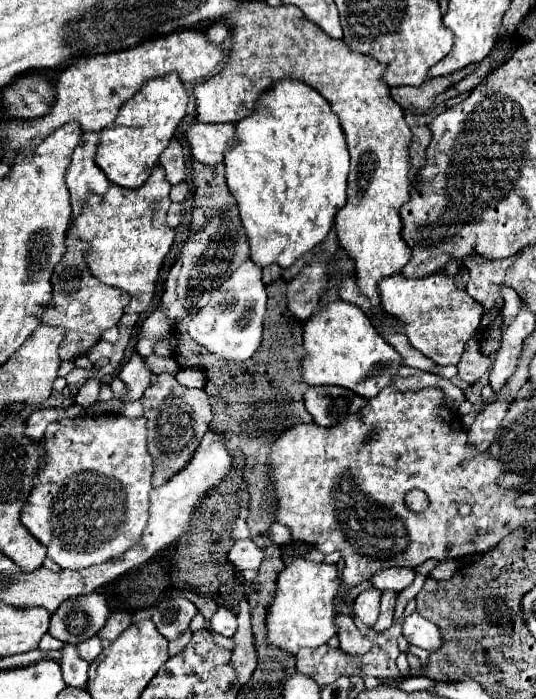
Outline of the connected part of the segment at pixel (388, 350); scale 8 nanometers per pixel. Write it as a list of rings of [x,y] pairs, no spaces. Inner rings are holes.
[[[346,301],[328,305],[304,325],[302,347],[308,351],[302,359],[302,377],[308,385],[338,385],[364,399],[388,387],[402,367],[400,353],[386,343],[360,307]]]

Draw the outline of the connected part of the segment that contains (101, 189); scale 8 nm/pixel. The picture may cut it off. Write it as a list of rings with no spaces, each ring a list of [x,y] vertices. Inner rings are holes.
[[[84,133],[76,149],[72,151],[72,163],[66,173],[66,183],[72,201],[72,217],[80,215],[82,203],[90,193],[104,195],[110,187],[108,177],[104,177],[104,173],[100,173],[100,167],[92,161],[98,143],[100,143],[100,133]]]

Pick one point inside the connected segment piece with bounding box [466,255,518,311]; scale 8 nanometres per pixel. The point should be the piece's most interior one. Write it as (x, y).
(486, 281)

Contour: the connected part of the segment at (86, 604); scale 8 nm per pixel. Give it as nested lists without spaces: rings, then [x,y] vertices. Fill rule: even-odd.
[[[98,593],[80,595],[64,601],[60,609],[50,619],[48,633],[62,643],[80,643],[86,641],[104,627],[110,609],[106,599]]]

